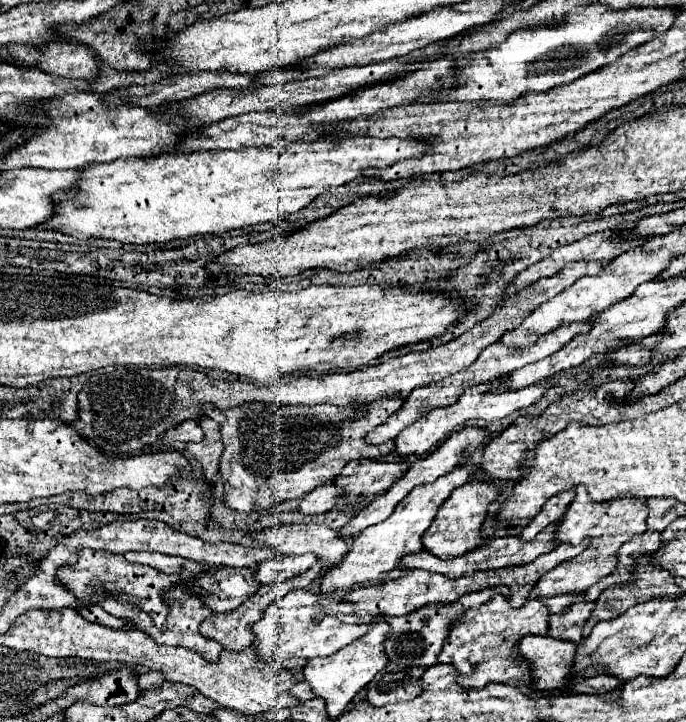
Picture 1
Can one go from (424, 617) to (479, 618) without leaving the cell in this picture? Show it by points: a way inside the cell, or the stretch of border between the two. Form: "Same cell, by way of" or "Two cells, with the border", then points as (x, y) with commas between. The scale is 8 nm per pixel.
Two cells, with the border (439, 662), (444, 641), (451, 633), (455, 622), (459, 621), (466, 611), (484, 606), (494, 595), (497, 595)

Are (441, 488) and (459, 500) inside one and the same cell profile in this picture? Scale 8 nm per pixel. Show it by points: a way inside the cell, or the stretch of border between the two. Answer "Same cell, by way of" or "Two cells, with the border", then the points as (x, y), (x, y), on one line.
Two cells, with the border (428, 527), (432, 524), (436, 513), (444, 504), (444, 501), (448, 500), (452, 491), (471, 482), (473, 478)

